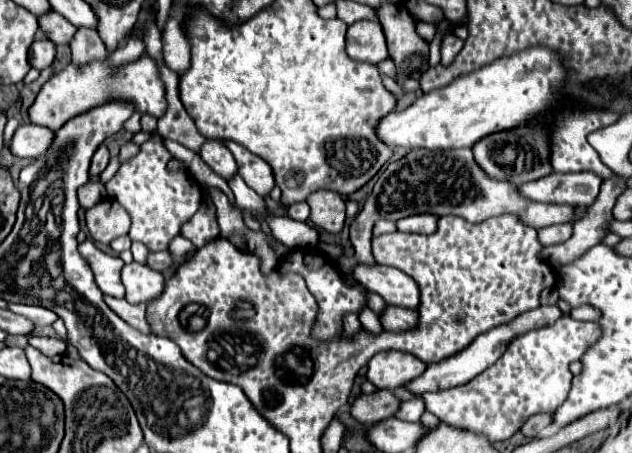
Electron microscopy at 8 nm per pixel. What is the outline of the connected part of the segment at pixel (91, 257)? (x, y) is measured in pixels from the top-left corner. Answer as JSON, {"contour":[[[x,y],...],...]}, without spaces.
{"contour":[[[89,239],[79,245],[79,253],[83,255],[83,259],[93,269],[95,281],[105,295],[111,295],[111,297],[123,297],[125,295],[125,289],[121,283],[121,269],[125,263],[121,257],[103,253]]]}

